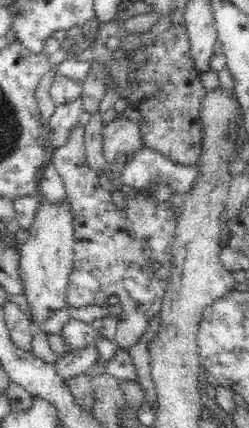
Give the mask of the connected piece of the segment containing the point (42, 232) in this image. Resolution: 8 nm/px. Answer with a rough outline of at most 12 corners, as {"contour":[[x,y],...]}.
{"contour":[[38,212],[18,263],[29,323],[68,306],[72,215]]}

